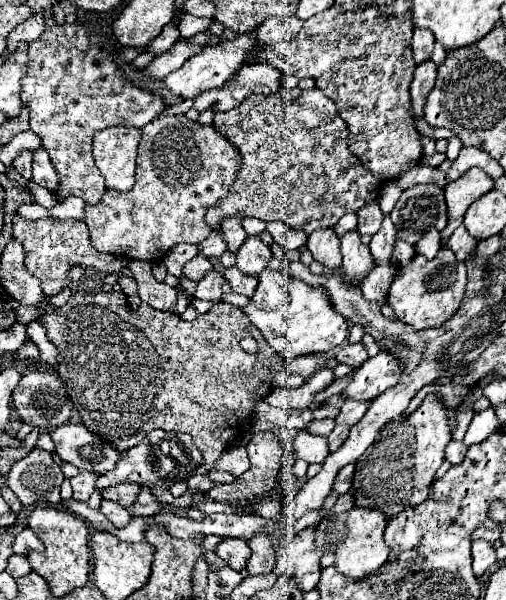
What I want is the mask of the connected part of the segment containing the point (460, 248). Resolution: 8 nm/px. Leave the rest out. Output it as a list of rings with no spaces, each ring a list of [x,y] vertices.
[[[458,228],[450,240],[448,240],[448,248],[454,250],[458,262],[466,262],[466,260],[472,260],[474,252],[476,252],[476,244],[478,240],[472,238],[464,228]]]

